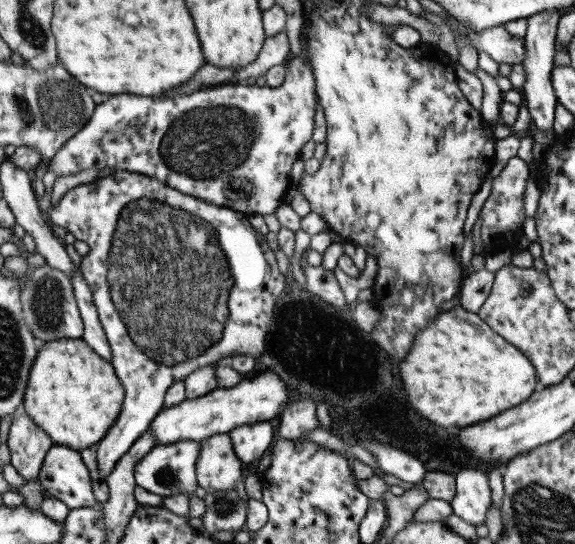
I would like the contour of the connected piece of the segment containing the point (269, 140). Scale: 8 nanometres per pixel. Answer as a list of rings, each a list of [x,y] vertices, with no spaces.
[[[300,31],[300,52],[285,69],[284,80],[278,87],[238,83],[225,83],[210,90],[192,92],[178,98],[148,98],[118,94],[106,102],[95,105],[86,124],[78,129],[45,164],[54,176],[68,176],[88,168],[102,169],[106,166],[116,170],[142,173],[163,182],[167,187],[196,197],[208,204],[226,207],[251,215],[272,214],[284,203],[285,190],[291,184],[290,166],[298,159],[303,144],[311,140],[313,116],[317,98],[314,79],[308,63],[305,32]]]

